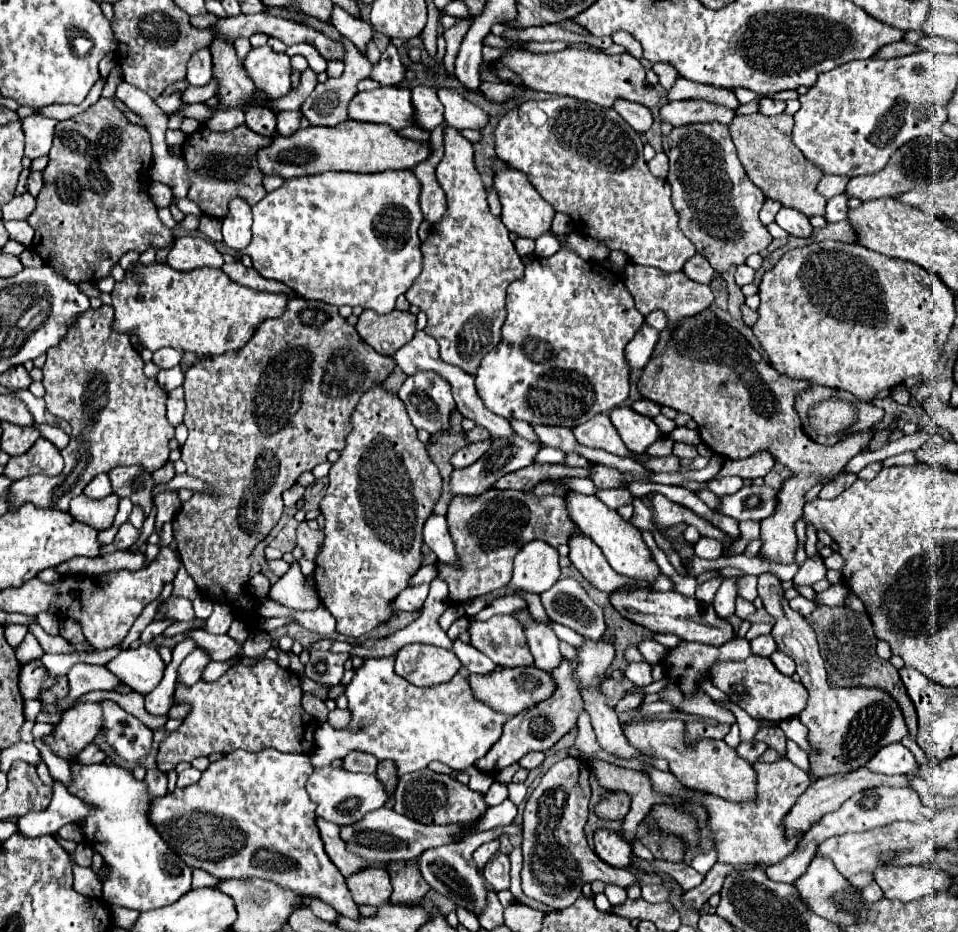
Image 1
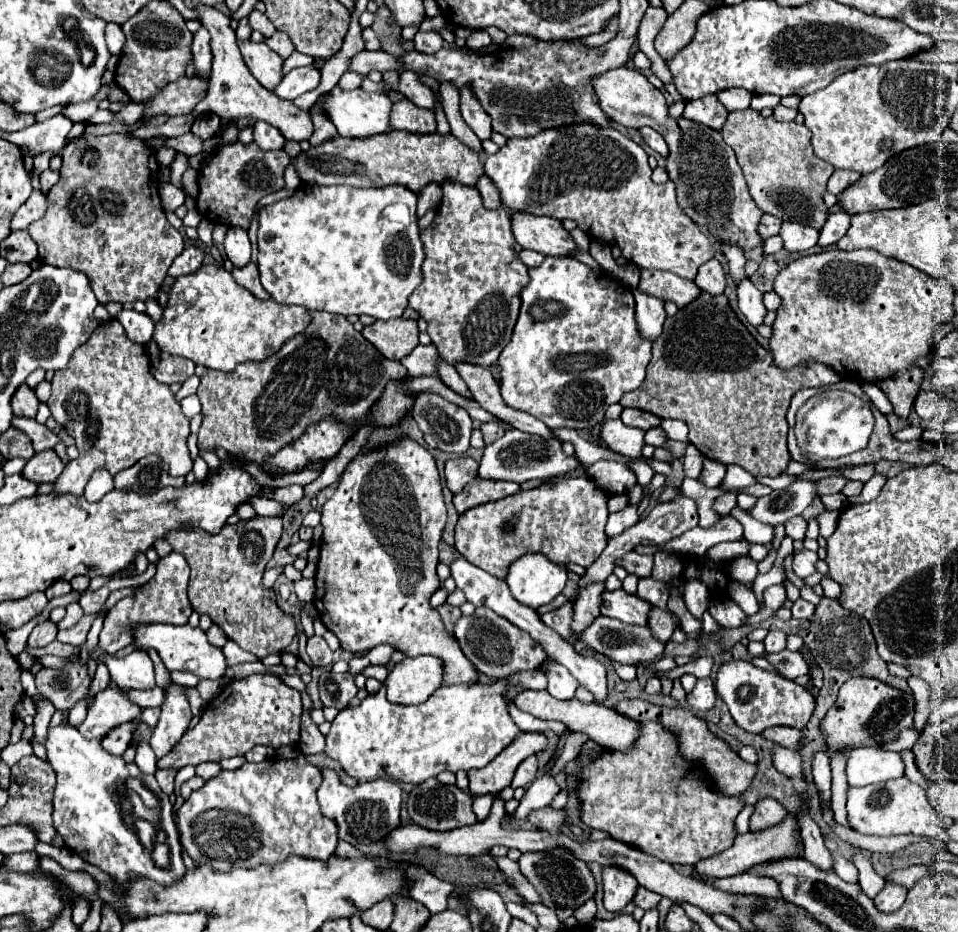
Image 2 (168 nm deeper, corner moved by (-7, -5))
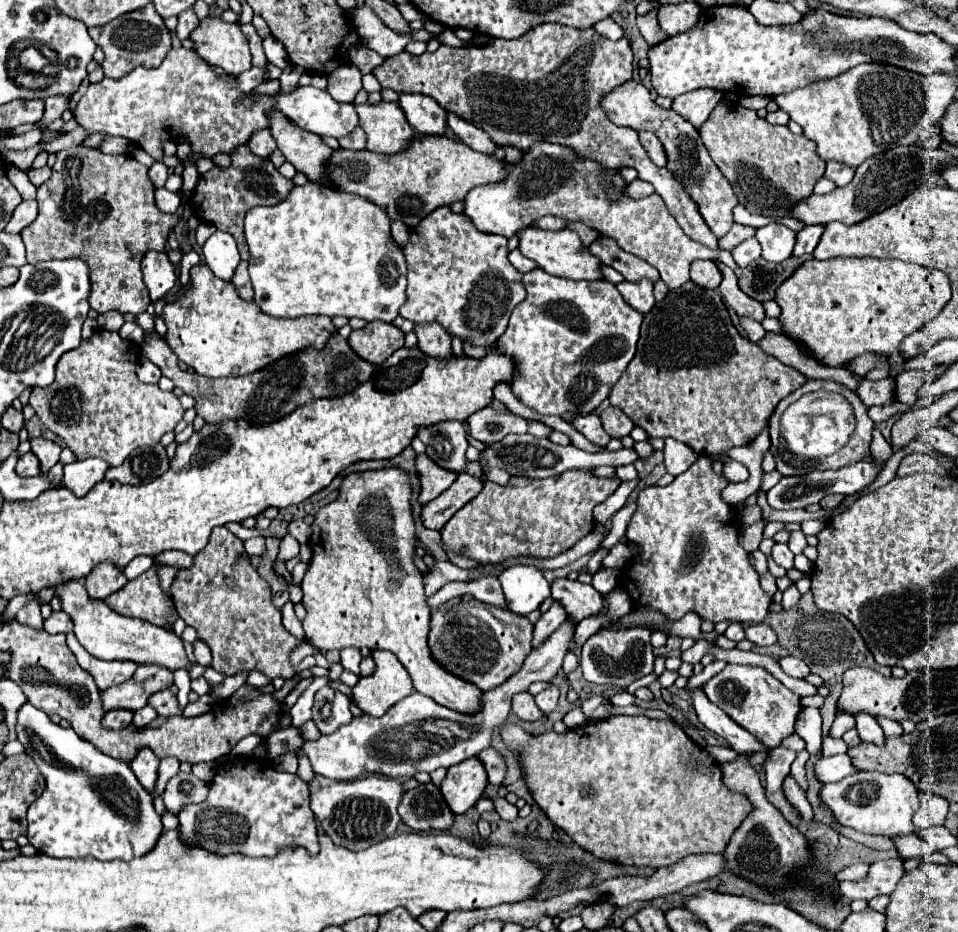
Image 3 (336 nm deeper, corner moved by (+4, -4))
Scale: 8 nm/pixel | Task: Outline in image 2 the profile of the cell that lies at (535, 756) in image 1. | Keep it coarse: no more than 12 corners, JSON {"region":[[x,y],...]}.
{"region":[[538,757],[518,765],[512,787],[526,787],[536,779]]}

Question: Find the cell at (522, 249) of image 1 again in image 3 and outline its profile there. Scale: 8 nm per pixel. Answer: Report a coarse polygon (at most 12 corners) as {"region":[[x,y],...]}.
{"region":[[517,248],[509,254],[511,264],[527,274],[537,264],[525,258]]}

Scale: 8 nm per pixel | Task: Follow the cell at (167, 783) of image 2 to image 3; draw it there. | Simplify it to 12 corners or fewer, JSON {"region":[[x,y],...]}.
{"region":[[163,758],[159,766],[157,796],[179,772],[177,758]]}

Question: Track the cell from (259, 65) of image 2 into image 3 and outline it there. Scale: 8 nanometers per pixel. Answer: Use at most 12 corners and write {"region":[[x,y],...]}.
{"region":[[207,16],[189,40],[201,60],[239,74],[251,52],[239,24]]}

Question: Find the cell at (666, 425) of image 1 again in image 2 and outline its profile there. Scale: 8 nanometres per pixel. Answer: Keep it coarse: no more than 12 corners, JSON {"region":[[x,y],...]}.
{"region":[[658,425],[646,431],[644,441],[654,447],[664,447],[668,437]]}

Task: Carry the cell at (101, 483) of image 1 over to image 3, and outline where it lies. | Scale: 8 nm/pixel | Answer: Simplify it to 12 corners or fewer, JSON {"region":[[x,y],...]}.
{"region":[[101,458],[65,464],[63,486],[85,496],[103,480]]}

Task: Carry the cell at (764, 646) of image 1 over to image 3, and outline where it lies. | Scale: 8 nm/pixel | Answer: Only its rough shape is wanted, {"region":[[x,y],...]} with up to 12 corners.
{"region":[[765,622],[749,626],[747,638],[757,646],[777,642],[773,628]]}

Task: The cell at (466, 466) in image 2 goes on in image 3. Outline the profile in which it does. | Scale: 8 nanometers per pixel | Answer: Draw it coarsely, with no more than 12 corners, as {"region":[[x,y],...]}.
{"region":[[427,454],[415,458],[421,494],[427,504],[445,492],[457,474],[439,468]]}

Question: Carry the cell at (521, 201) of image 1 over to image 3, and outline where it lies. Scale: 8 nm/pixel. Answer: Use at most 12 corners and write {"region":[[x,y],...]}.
{"region":[[527,226],[525,258],[553,276],[599,280],[601,260],[571,230]]}

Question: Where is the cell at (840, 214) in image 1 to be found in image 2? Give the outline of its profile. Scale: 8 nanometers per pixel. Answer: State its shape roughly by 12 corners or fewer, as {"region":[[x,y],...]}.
{"region":[[830,213],[818,245],[838,243],[848,231],[850,215]]}

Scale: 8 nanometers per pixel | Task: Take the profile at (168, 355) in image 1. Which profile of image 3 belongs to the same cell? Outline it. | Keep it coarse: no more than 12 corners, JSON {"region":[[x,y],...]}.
{"region":[[143,358],[137,366],[137,378],[145,384],[157,384],[159,366]]}

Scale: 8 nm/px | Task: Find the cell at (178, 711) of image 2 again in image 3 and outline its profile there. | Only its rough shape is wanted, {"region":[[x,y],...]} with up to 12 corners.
{"region":[[143,748],[129,766],[155,794],[159,758]]}

